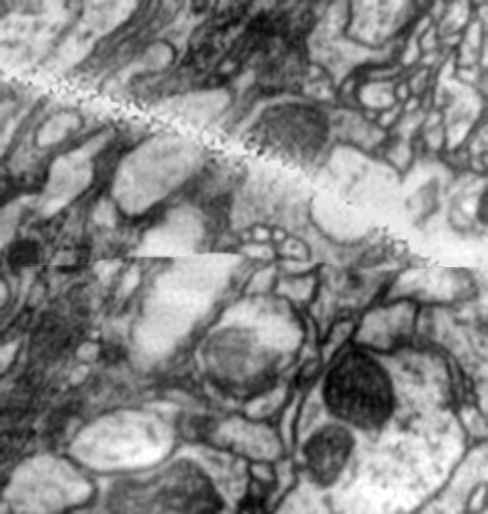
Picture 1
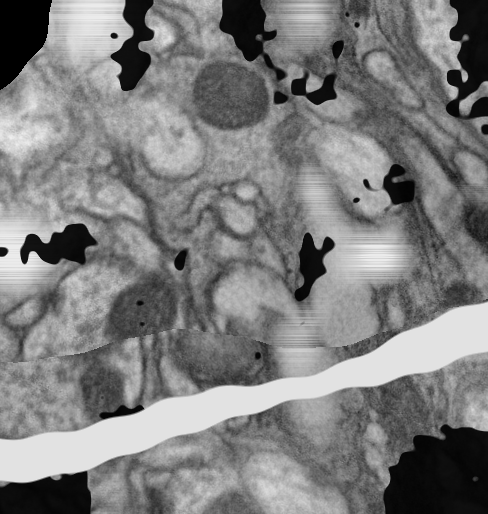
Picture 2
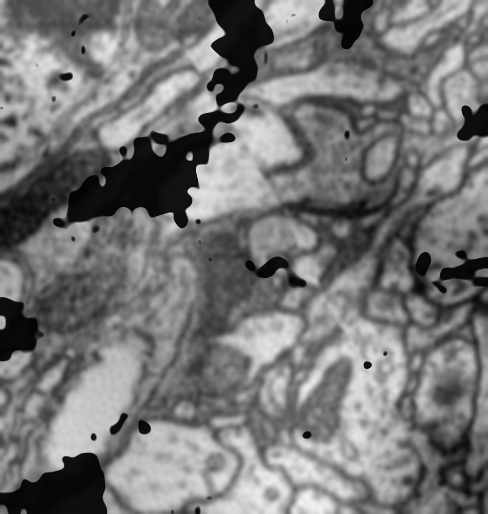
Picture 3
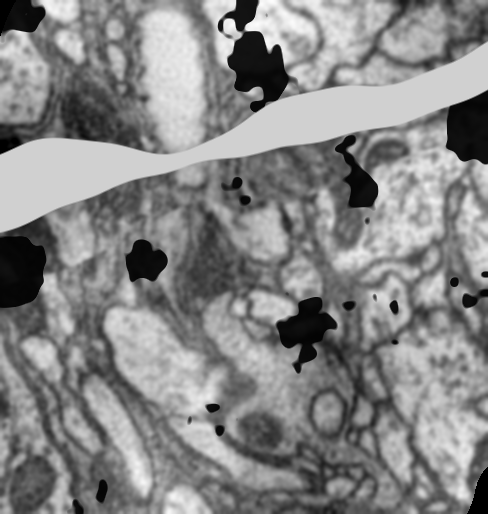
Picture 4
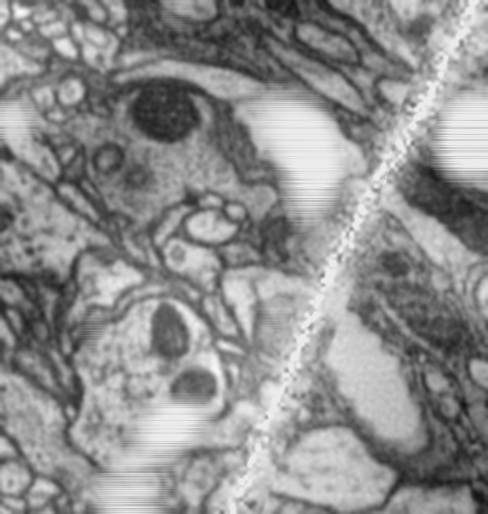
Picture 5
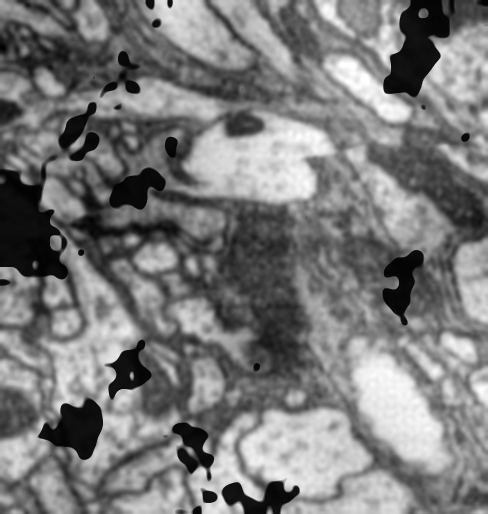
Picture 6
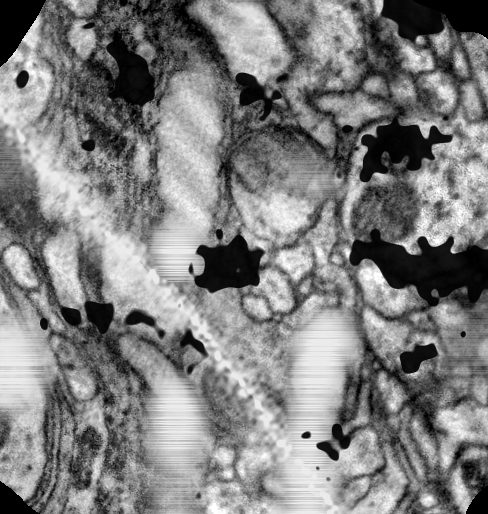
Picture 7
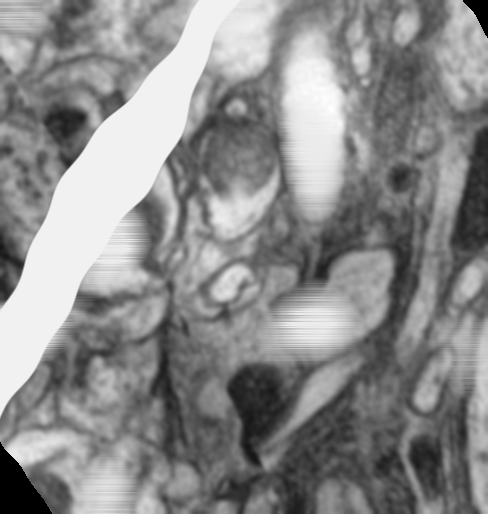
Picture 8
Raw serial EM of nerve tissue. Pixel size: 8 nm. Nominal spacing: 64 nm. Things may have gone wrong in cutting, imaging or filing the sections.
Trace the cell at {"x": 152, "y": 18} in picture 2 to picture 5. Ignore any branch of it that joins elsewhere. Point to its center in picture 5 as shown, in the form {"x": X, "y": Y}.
{"x": 71, "y": 91}

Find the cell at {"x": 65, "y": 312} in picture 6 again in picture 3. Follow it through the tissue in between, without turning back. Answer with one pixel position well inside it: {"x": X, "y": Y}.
{"x": 382, "y": 306}

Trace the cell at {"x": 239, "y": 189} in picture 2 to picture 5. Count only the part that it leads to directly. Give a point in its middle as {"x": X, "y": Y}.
{"x": 234, "y": 213}

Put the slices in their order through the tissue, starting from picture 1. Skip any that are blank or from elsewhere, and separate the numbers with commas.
1, 2, 7, 8, 5, 4, 3, 6

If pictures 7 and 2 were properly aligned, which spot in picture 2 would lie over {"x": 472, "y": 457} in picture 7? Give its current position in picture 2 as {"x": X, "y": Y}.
{"x": 3, "y": 101}

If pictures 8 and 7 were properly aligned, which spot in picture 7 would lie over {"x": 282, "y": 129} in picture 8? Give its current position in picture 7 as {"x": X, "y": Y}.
{"x": 225, "y": 139}

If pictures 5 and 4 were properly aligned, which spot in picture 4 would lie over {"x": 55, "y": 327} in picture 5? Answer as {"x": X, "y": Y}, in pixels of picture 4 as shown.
{"x": 447, "y": 272}

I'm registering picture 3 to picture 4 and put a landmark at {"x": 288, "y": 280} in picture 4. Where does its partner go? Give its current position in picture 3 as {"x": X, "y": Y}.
{"x": 307, "y": 302}

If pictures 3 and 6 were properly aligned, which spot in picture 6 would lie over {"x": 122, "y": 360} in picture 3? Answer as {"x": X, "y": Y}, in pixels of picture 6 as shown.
{"x": 358, "y": 345}

